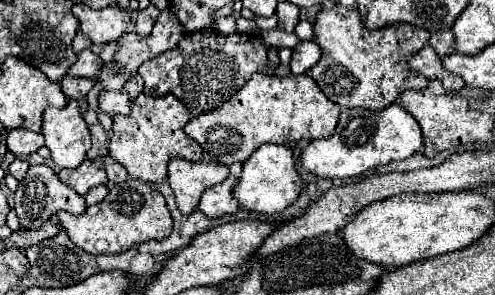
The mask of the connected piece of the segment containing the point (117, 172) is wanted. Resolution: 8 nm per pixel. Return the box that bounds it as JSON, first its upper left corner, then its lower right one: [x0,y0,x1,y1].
[104,156,128,184]

